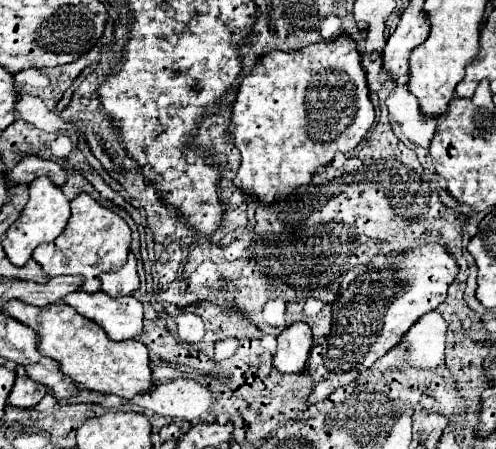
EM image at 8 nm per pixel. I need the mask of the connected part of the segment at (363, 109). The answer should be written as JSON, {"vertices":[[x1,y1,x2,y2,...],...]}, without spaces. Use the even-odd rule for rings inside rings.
{"vertices":[[340,36,336,38,334,42,328,42,328,44,312,44,308,48,302,48,302,50,296,50,296,52,282,52,282,50,272,50,268,54,264,54,260,58,260,62,254,66,254,70,242,80,240,88,238,88,238,96,236,96,236,102,232,106,232,124,234,124,234,144,238,146,240,154,242,154,242,166,234,178,234,186,240,188,244,194,248,196,256,196,260,202,264,204,274,204,278,200,282,200,284,196,292,194,298,186,302,184,310,184,316,170,320,166,328,166,334,158,334,154,342,152,342,154,350,154,358,142,364,138,364,134,370,130,370,126,374,124,374,106,370,102,370,96,368,96,368,84,366,84,366,76,364,76,364,70,360,66,360,54,356,50,356,44,352,38,348,36]]}

